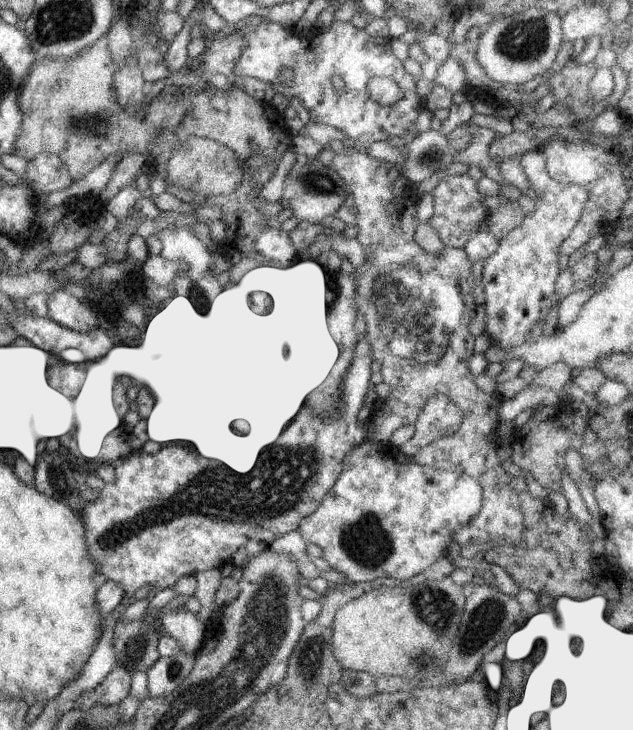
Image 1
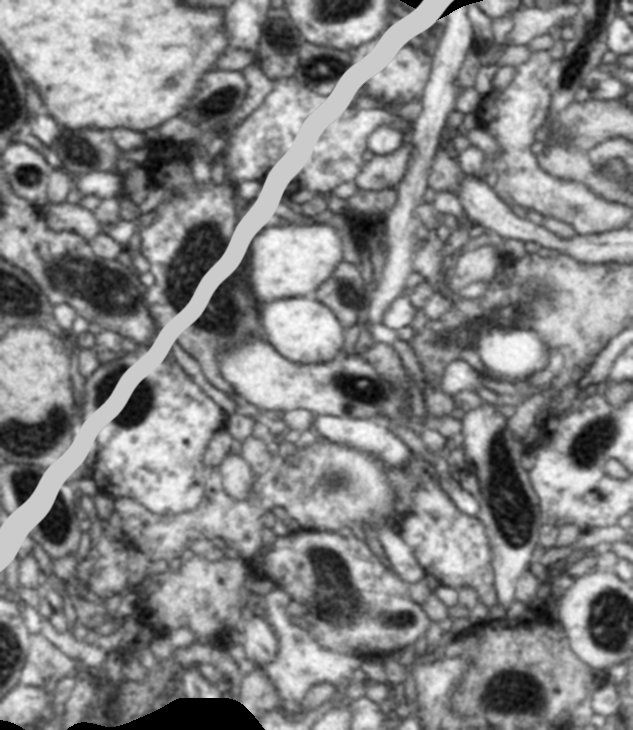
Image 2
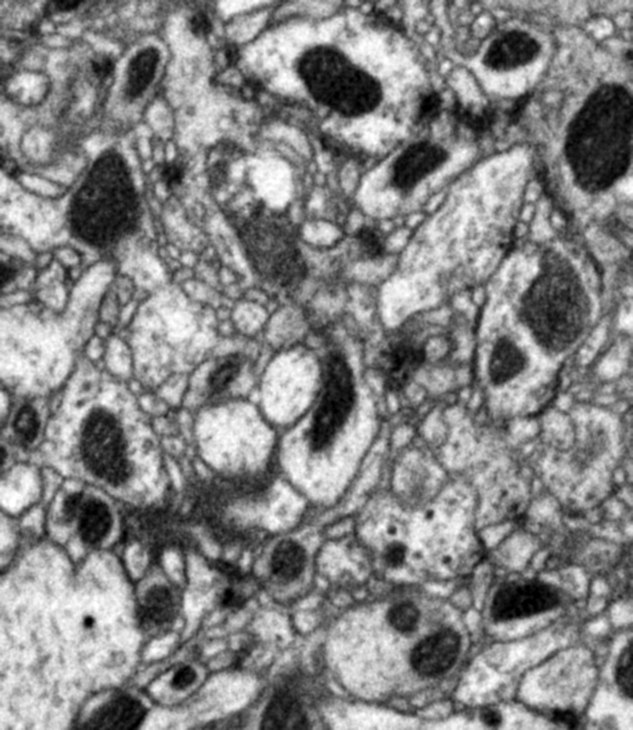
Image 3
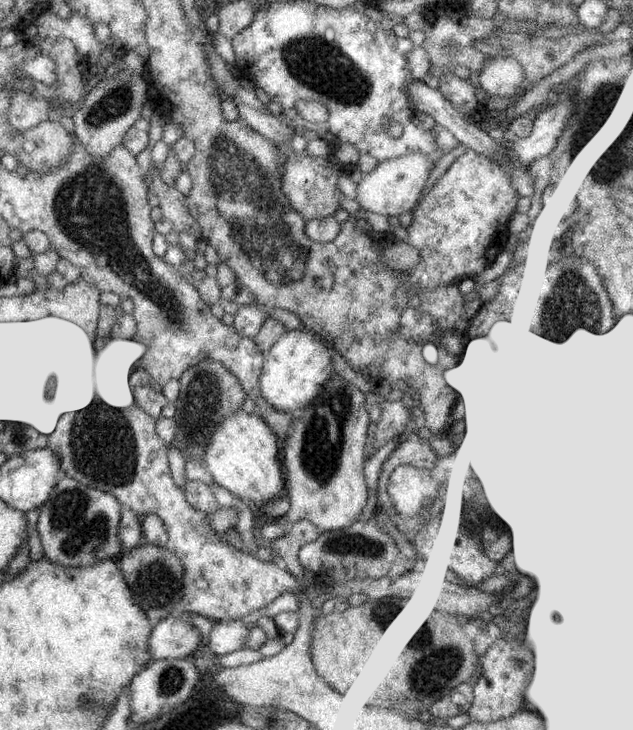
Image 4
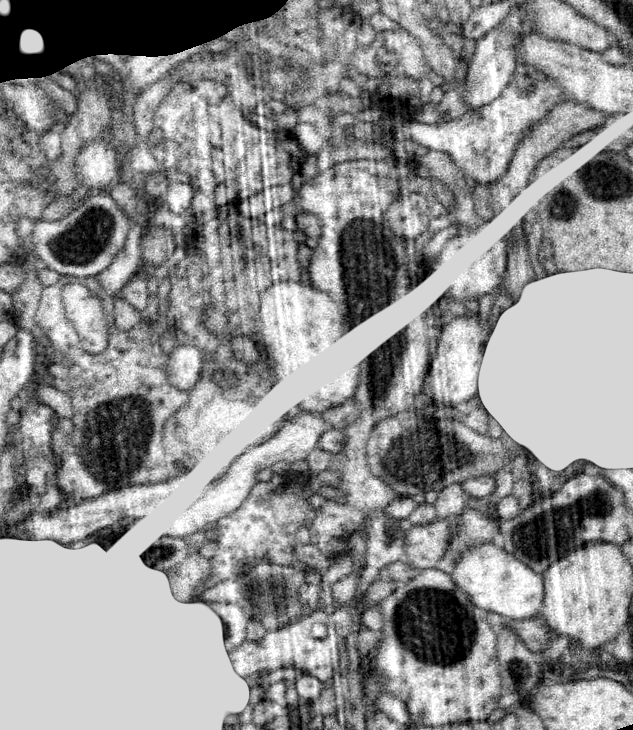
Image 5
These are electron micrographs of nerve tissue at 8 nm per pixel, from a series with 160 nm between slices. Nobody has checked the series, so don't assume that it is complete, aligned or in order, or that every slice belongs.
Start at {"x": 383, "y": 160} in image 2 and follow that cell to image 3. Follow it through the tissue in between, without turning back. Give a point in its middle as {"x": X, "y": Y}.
{"x": 118, "y": 356}

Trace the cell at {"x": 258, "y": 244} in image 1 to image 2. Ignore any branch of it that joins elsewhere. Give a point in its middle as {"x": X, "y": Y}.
{"x": 456, "y": 376}

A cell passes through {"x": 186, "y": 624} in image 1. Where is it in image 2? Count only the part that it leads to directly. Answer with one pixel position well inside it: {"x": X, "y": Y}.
{"x": 103, "y": 185}

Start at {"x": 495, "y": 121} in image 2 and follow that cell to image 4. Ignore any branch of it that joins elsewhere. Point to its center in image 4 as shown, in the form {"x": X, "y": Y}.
{"x": 97, "y": 213}

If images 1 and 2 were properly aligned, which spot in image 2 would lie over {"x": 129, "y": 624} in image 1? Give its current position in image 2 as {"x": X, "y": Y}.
{"x": 84, "y": 132}

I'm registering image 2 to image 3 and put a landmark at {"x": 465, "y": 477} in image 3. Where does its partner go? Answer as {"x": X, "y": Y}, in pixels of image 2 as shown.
{"x": 187, "y": 498}

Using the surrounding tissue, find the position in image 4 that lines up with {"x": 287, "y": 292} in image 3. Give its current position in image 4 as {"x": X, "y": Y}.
{"x": 277, "y": 287}

